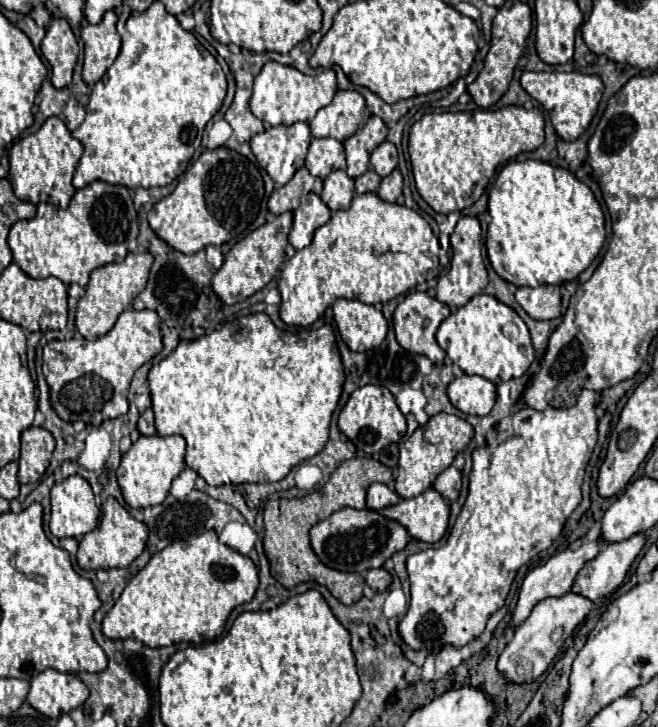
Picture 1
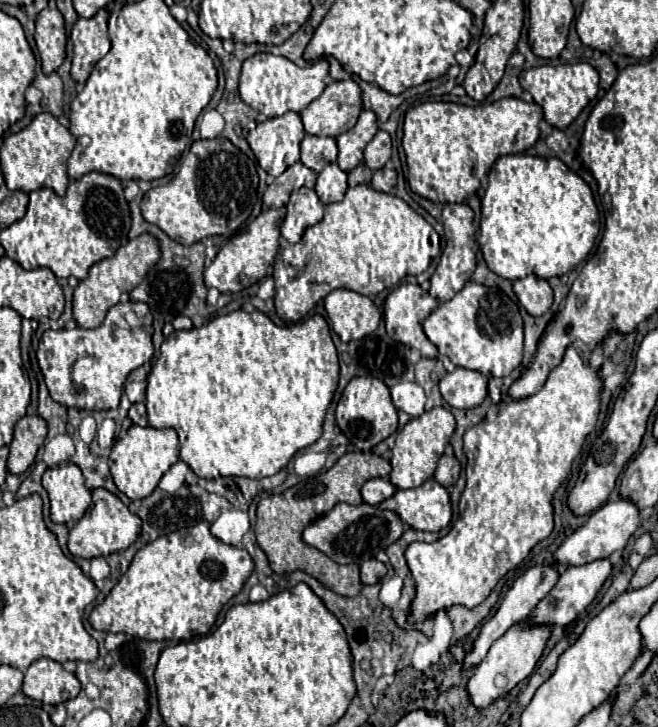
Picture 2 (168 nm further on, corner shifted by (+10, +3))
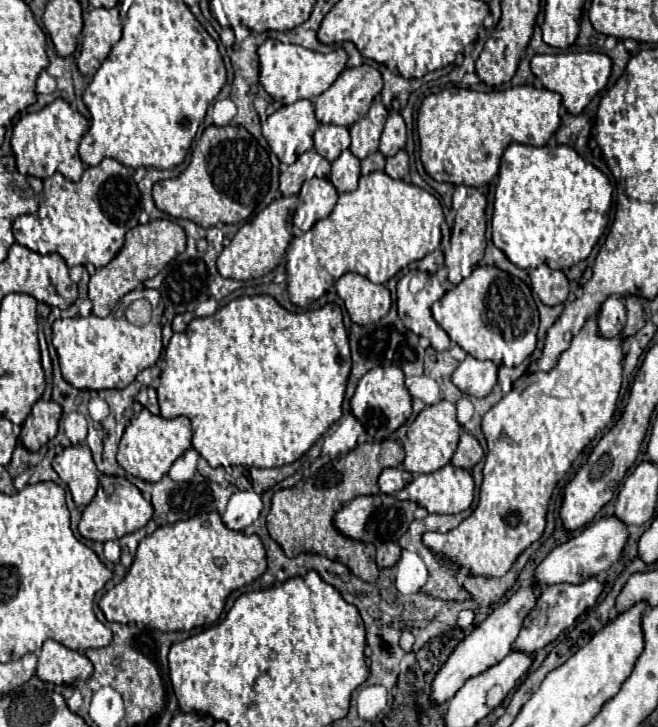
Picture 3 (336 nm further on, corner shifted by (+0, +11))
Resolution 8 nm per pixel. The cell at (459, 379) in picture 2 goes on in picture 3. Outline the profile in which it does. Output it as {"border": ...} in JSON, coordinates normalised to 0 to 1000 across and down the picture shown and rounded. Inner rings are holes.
{"border":[[[708,491],[687,516],[690,530],[717,546],[739,546],[754,530],[757,505],[748,497],[729,497],[720,491]]]}

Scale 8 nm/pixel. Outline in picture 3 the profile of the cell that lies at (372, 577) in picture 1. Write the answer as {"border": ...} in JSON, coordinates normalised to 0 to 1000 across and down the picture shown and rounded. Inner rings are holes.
{"border":[[[587,747],[587,750],[578,750],[574,758],[571,758],[571,777],[574,783],[587,783],[587,780],[599,780],[608,769],[608,752],[602,747]]]}

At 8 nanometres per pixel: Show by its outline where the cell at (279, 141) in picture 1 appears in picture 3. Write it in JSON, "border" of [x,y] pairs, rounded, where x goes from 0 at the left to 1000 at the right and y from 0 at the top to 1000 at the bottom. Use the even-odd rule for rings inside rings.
{"border":[[[456,136],[416,153],[398,172],[398,186],[416,213],[429,224],[441,227],[453,213],[474,205],[474,186],[483,172],[474,142],[468,136]]]}

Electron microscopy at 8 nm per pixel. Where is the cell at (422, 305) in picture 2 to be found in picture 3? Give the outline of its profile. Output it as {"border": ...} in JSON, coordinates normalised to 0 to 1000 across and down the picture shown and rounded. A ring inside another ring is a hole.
{"border":[[[628,371],[614,378],[608,387],[605,387],[605,411],[602,411],[602,420],[605,420],[605,435],[611,440],[611,444],[617,447],[617,453],[629,455],[632,461],[638,464],[647,464],[653,466],[657,477],[666,480],[666,483],[678,483],[684,477],[684,464],[678,461],[678,455],[660,442],[657,436],[657,417],[663,417],[672,406],[678,403],[678,395],[663,384],[663,378],[653,378],[653,376],[638,371]]]}

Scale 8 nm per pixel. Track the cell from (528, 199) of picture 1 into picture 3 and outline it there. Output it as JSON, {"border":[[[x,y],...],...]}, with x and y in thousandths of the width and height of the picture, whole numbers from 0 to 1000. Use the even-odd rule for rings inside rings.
{"border":[[[778,197],[763,213],[757,235],[748,296],[748,334],[790,370],[812,370],[824,362],[830,362],[836,370],[860,370],[878,359],[888,359],[900,348],[924,309],[927,282],[930,254],[924,243],[888,221],[869,202],[809,202]]]}

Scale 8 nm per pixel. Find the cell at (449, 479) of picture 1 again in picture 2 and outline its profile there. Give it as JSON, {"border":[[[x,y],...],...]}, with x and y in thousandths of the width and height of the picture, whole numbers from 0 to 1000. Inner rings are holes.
{"border":[[[672,626],[669,634],[666,634],[666,645],[660,651],[660,659],[669,667],[684,670],[684,667],[690,667],[696,662],[699,645],[702,645],[702,640],[699,640],[699,634],[690,626]]]}

